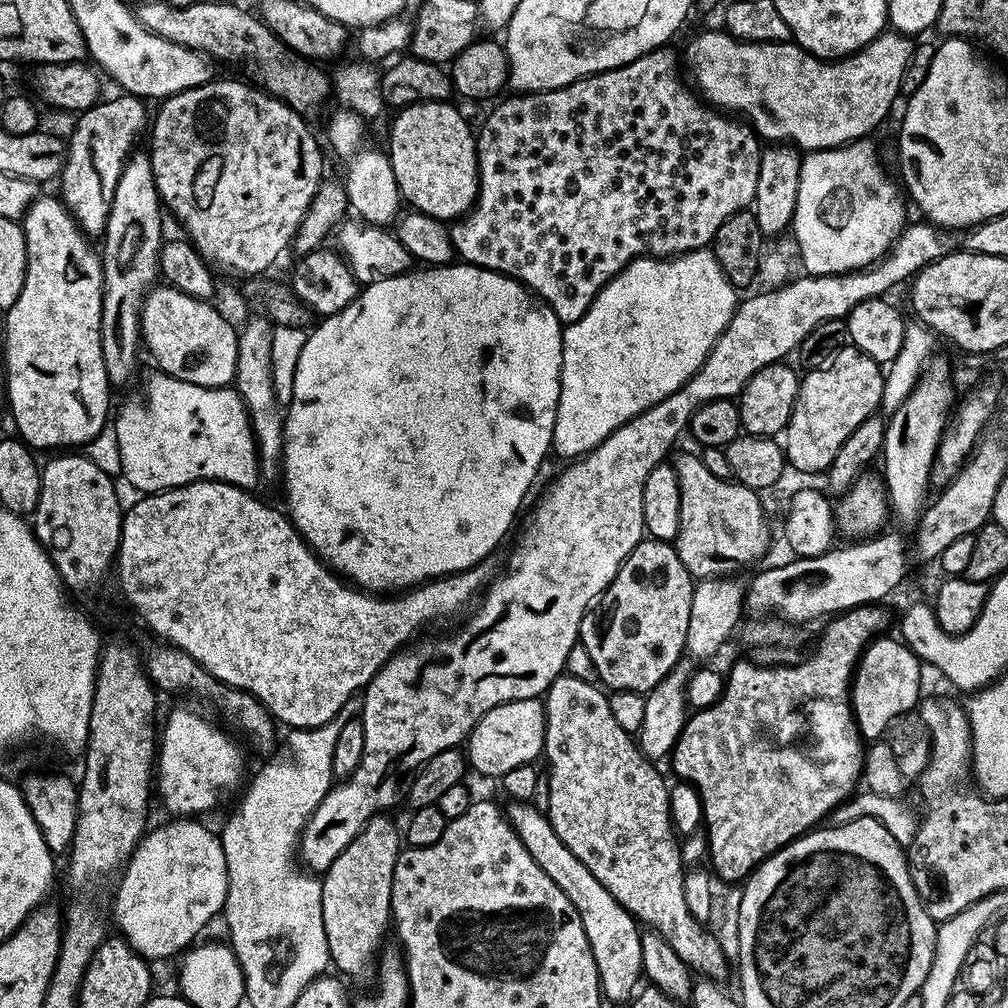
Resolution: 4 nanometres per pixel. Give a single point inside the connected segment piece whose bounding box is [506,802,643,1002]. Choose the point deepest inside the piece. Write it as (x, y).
(615, 936)

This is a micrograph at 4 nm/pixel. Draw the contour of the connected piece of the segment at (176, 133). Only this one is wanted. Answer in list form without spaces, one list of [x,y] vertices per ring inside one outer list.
[[[213,78],[202,86],[187,88],[178,94],[169,96],[167,100],[157,107],[160,109],[154,112],[154,119],[150,124],[150,132],[152,128],[150,155],[152,157],[152,169],[156,179],[156,188],[160,191],[163,207],[167,211],[169,208],[180,219],[181,226],[188,231],[185,232],[187,239],[195,244],[200,257],[217,269],[219,269],[218,267],[233,268],[234,271],[248,276],[247,278],[256,278],[261,274],[267,273],[264,271],[283,254],[284,247],[287,244],[289,247],[295,241],[296,230],[300,227],[302,218],[306,214],[306,210],[310,206],[310,202],[325,176],[324,156],[320,153],[320,144],[316,141],[315,134],[308,129],[309,121],[305,117],[299,116],[283,100],[264,91],[263,87],[249,84],[243,84],[240,80],[219,80],[219,78]]]

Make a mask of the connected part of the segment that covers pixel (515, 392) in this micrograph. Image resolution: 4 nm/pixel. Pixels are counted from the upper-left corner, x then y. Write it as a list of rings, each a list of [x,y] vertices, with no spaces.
[[[453,262],[420,266],[394,278],[363,285],[345,308],[338,310],[338,314],[323,317],[319,323],[305,338],[294,374],[292,398],[284,417],[282,480],[284,476],[288,519],[333,572],[373,594],[396,594],[485,563],[511,530],[516,511],[532,479],[539,474],[544,455],[549,455],[552,447],[564,341],[564,328],[554,310],[519,280],[467,262]]]

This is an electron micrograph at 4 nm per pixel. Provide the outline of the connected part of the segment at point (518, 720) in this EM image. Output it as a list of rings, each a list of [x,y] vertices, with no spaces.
[[[539,699],[515,700],[494,706],[477,720],[466,737],[466,759],[474,773],[503,778],[506,770],[541,759],[544,751],[544,705]]]

